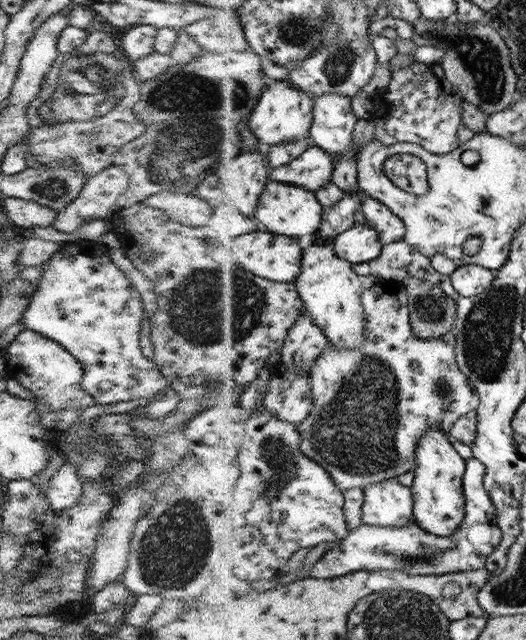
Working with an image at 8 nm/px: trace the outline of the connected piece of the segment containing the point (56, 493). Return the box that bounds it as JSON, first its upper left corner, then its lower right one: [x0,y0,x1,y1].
[45,461,82,511]

